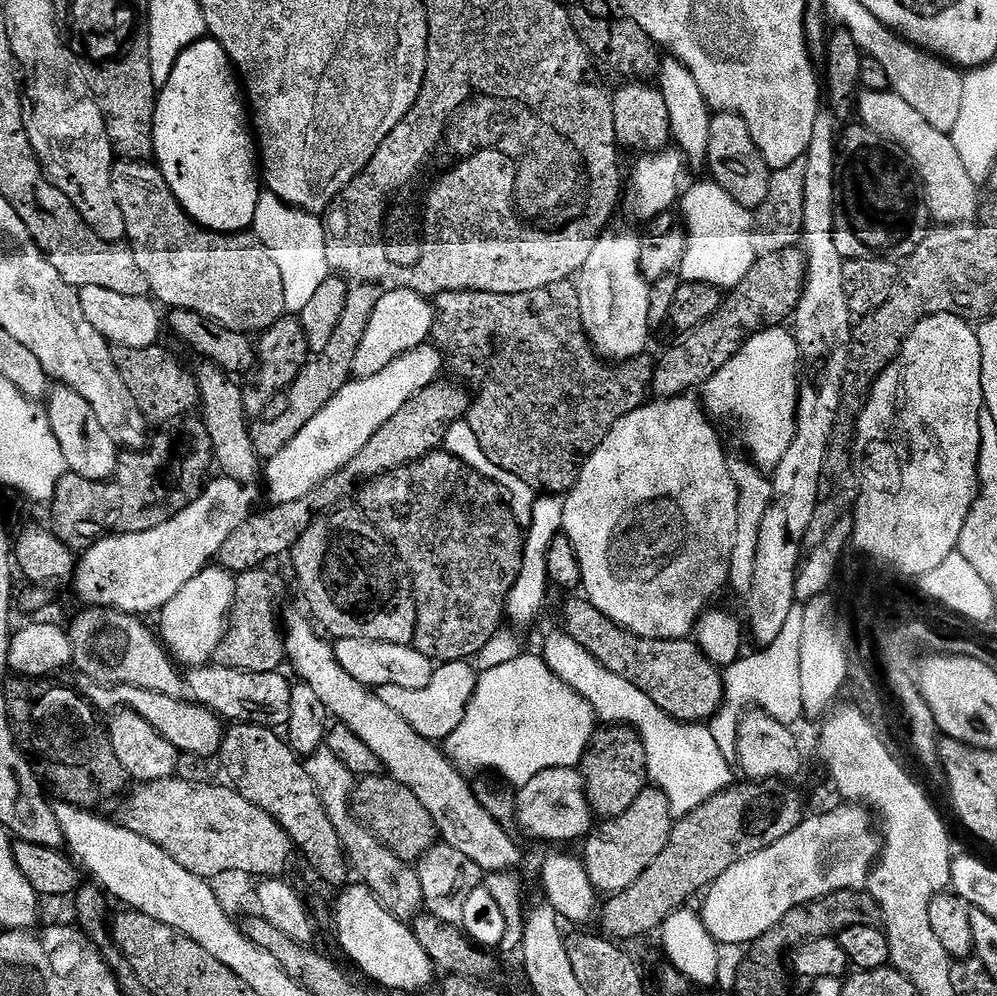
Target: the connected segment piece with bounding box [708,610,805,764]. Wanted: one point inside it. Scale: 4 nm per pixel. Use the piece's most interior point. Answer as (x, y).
(772, 681)

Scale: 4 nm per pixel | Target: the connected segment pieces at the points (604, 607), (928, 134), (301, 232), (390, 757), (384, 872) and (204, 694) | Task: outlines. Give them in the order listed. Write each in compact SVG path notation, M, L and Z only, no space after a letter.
M676 396L672 400L656 398L626 414L626 418L614 422L614 430L606 434L602 446L598 446L598 450L594 450L594 454L590 454L590 458L584 461L578 482L564 500L562 532L574 546L574 554L582 572L583 595L603 616L613 620L633 637L643 640L683 640L691 637L701 617L713 607L712 599L723 588L729 587L730 554L734 550L734 534L738 526L738 490L734 486L734 478L730 478L728 460L720 449L720 436L711 424L713 421L697 401L696 404L688 396Z
M893 90L885 92L861 91L856 101L855 111L860 114L860 124L870 131L879 132L888 140L893 140L910 154L917 164L918 174L924 183L926 206L931 219L937 225L964 224L975 221L978 216L976 192L978 186L974 178L970 178L966 166L954 147L951 135L942 130L936 130L907 102L906 97L900 97Z
M264 190L261 191L258 206L254 210L252 228L254 235L269 248L282 270L287 311L298 314L310 303L318 286L322 286L322 282L326 282L330 275L323 219L319 215L303 212L301 208L292 208L274 193Z
M292 612L282 620L286 660L289 665L292 663L303 684L318 694L329 717L352 730L380 759L381 769L418 798L418 802L432 815L443 843L477 864L481 873L501 874L516 870L512 868L520 864L519 846L508 837L509 829L480 805L479 795L475 791L472 793L471 786L464 781L465 773L448 759L443 747L419 736L377 695L350 678L336 661L335 647L320 641L321 633L301 612Z
M325 746L311 757L306 764L308 777L314 782L316 793L320 796L322 806L334 822L334 830L338 830L338 838L345 853L350 857L351 867L354 869L361 881L372 891L376 901L382 905L392 916L399 920L412 922L421 915L424 908L422 898L422 882L418 878L416 868L411 863L399 860L384 844L376 839L373 833L369 832L356 821L356 815L352 812L352 794L356 790L357 777L353 776L338 758Z
M205 666L195 669L191 676L191 699L201 708L211 710L221 721L233 725L257 724L259 728L273 730L283 729L288 723L292 684L280 672L238 672L233 668Z

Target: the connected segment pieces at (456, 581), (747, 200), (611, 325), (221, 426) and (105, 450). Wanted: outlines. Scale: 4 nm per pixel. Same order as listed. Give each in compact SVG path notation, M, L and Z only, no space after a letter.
M444 451L431 452L429 456L424 456L412 464L407 464L405 468L399 468L393 472L376 476L374 479L367 481L358 494L358 497L360 496L359 511L364 519L388 541L392 551L396 553L412 581L412 595L416 598L416 639L414 647L422 655L428 657L429 660L440 664L471 661L501 631L500 623L505 623L508 611L508 595L514 584L518 582L518 576L522 570L526 533L522 526L520 529L520 524L516 521L516 516L512 513L511 506L504 501L504 496L500 493L499 486L494 481L487 480L484 476L479 476L474 469L467 468L458 457L451 456L450 453Z
M716 112L713 115L706 168L712 171L711 179L721 184L743 208L759 208L770 190L773 169L769 168L766 158L762 158L758 146L754 146L750 126L746 126L744 119L736 112Z
M601 235L596 245L590 250L590 258L586 258L580 268L576 281L576 301L580 303L580 313L584 328L592 339L592 345L601 357L612 362L632 360L635 356L645 355L648 344L648 321L650 312L649 281L644 279L640 269L640 236L608 236Z
M201 363L194 375L200 386L200 402L204 428L210 434L212 454L217 465L221 464L223 475L232 480L249 482L262 472L262 457L254 450L254 442L250 431L249 417L244 414L242 406L242 387L235 384L233 377L223 372L217 364Z
M57 383L49 391L46 403L46 415L54 430L54 438L58 438L58 446L62 446L62 458L67 471L83 480L111 480L116 472L118 445L112 441L110 434L106 434L106 430L102 430L90 402L86 402L78 390Z

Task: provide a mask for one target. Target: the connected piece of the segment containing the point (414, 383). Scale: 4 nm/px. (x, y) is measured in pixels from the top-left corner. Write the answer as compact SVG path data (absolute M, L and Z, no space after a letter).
M425 342L414 350L394 358L386 370L378 370L373 376L362 376L348 381L298 434L278 454L267 457L266 467L263 469L263 479L268 479L268 496L272 504L285 504L286 502L298 502L298 498L306 498L310 490L314 490L322 482L333 476L338 470L347 466L352 458L358 454L358 450L365 448L426 386L437 383L441 379L440 371L446 368L446 357L437 348L435 343Z

